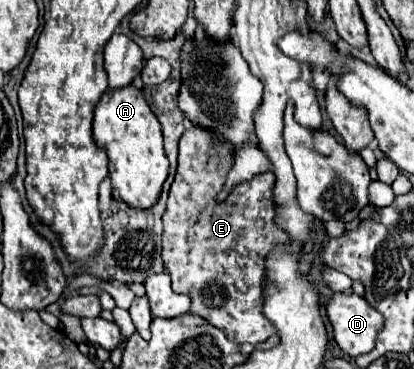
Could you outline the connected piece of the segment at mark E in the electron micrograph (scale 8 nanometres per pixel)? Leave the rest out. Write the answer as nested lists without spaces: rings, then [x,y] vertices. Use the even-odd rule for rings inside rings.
[[[192,125],[184,131],[180,139],[178,153],[178,171],[170,187],[168,205],[164,211],[164,235],[162,235],[162,259],[164,267],[172,277],[172,289],[176,293],[186,293],[192,299],[192,313],[204,317],[214,327],[224,331],[224,335],[234,343],[264,343],[274,335],[274,327],[262,315],[262,259],[270,251],[270,243],[278,239],[274,231],[274,205],[272,205],[272,187],[274,173],[258,173],[250,181],[234,185],[224,201],[218,201],[218,195],[226,183],[226,175],[234,163],[234,143],[226,143],[212,129],[202,125]]]

